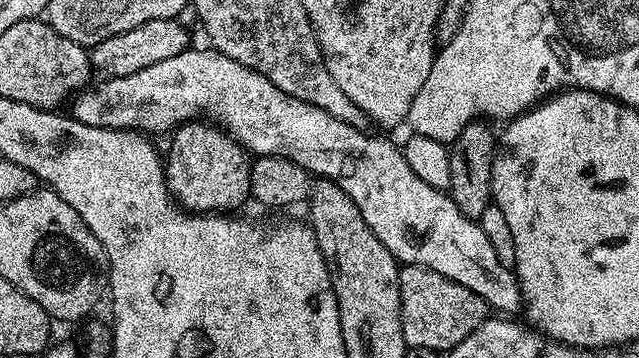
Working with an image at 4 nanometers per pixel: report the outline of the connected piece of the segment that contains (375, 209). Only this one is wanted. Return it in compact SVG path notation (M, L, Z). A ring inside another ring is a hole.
M188 48L177 56L169 56L169 60L161 60L161 64L149 64L149 68L133 72L133 76L107 78L99 80L103 81L99 83L96 81L74 95L70 103L70 113L81 124L93 128L133 130L146 132L151 136L163 133L166 135L184 122L202 118L210 120L226 130L236 142L242 143L244 149L252 155L268 154L288 158L298 166L305 167L312 175L330 178L332 182L336 182L347 193L349 200L357 204L373 236L377 236L377 240L381 240L381 244L385 244L385 248L400 263L427 266L433 272L469 288L469 292L477 292L477 296L486 300L492 311L511 316L515 309L520 309L521 291L514 269L497 260L497 252L493 252L489 236L485 236L478 221L471 221L458 210L450 194L425 184L425 180L421 180L421 176L417 176L413 168L409 168L398 145L395 147L383 138L370 138L369 135L362 134L364 131L360 127L337 120L329 116L327 110L281 92L281 88L274 86L261 72L225 56L220 50L206 49Z

